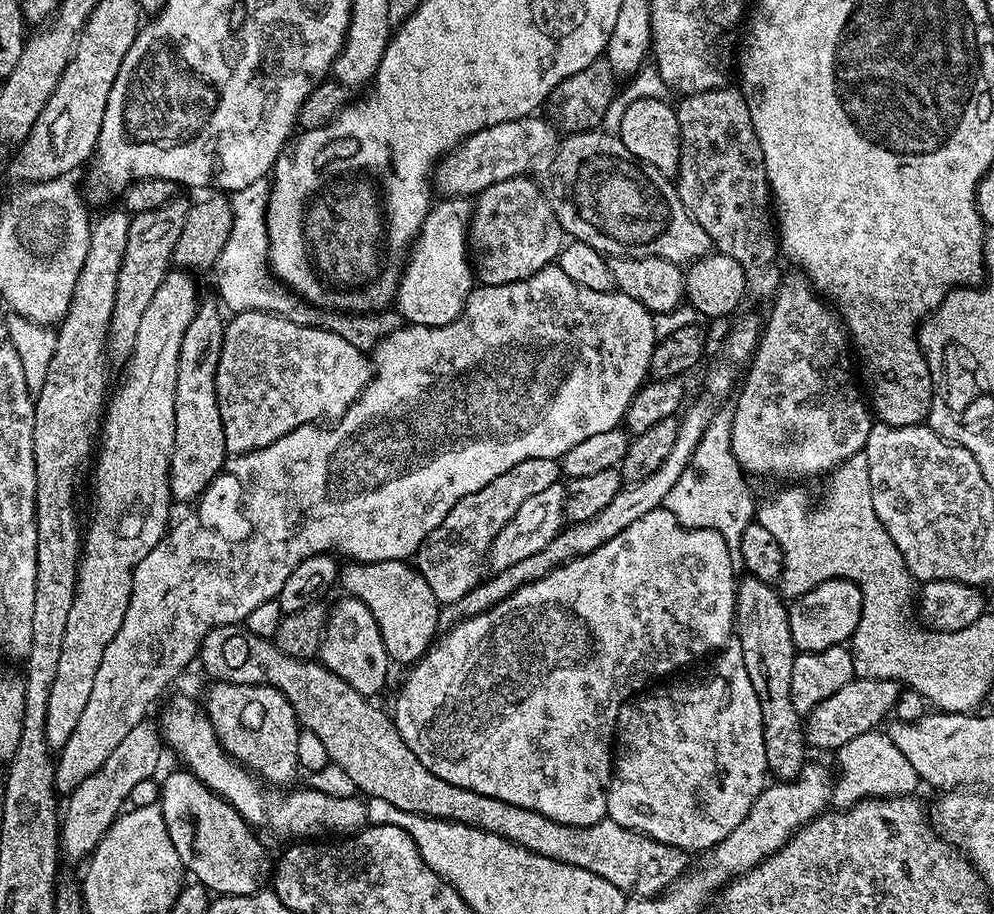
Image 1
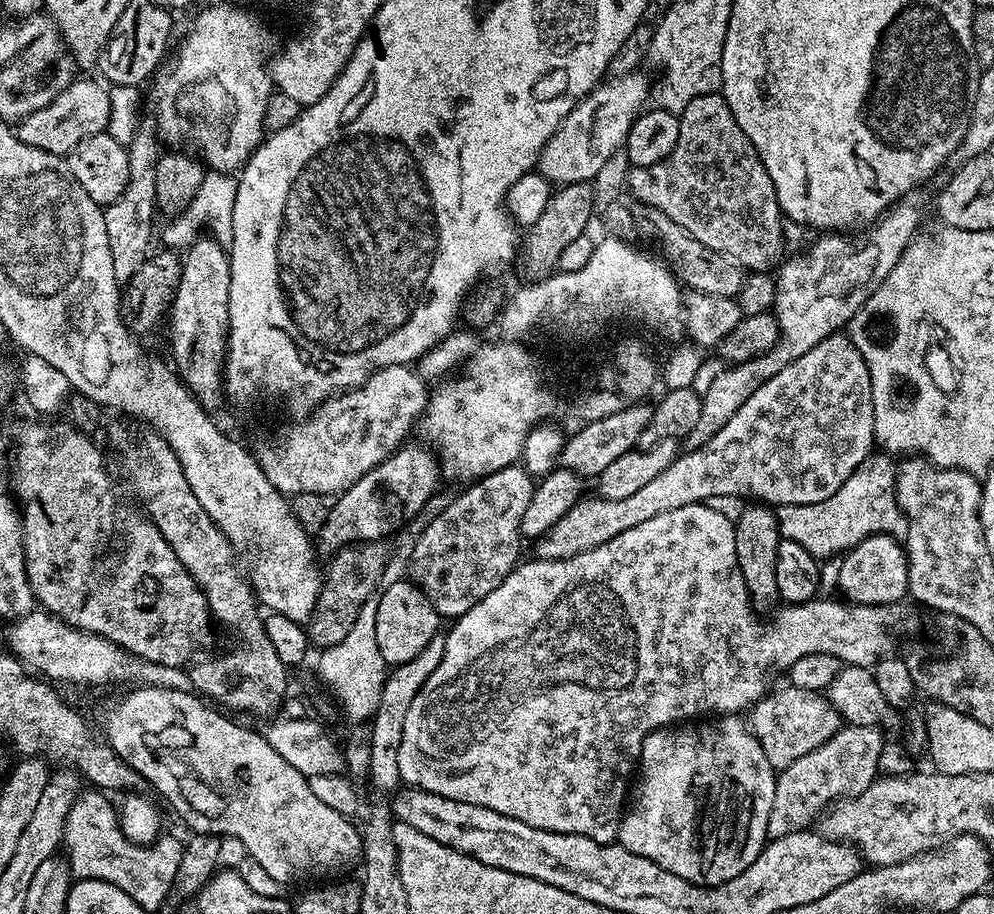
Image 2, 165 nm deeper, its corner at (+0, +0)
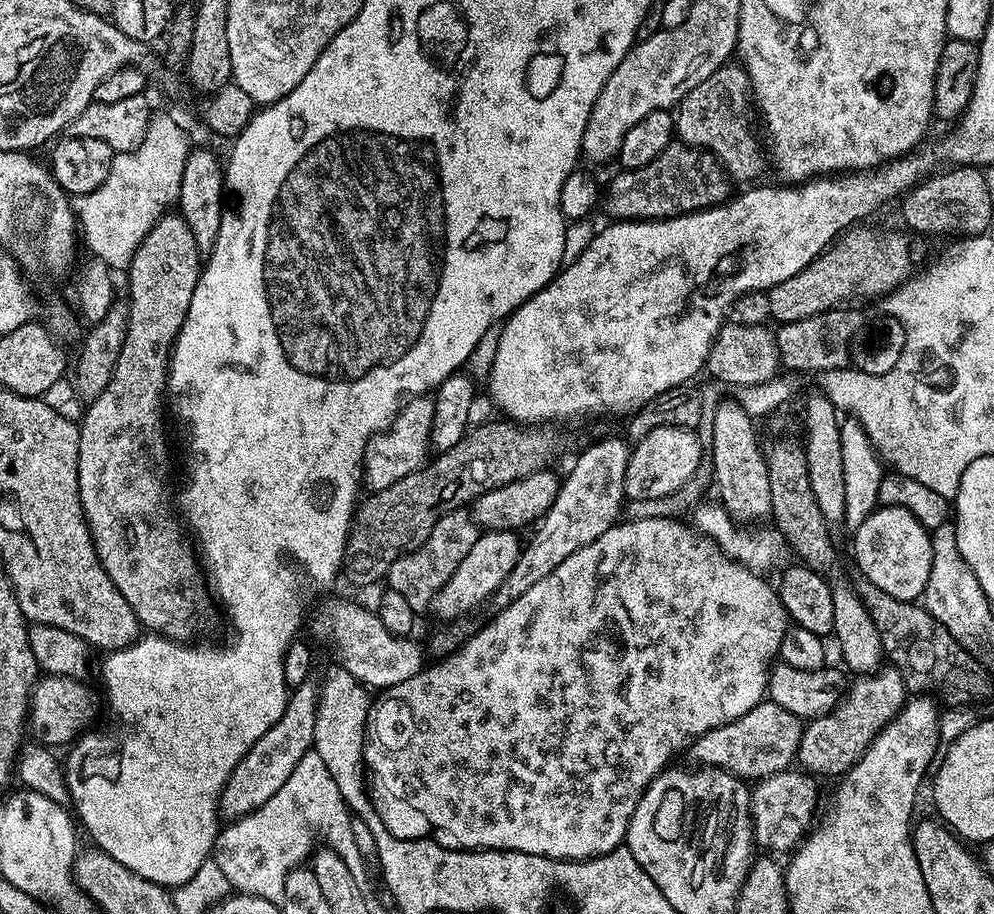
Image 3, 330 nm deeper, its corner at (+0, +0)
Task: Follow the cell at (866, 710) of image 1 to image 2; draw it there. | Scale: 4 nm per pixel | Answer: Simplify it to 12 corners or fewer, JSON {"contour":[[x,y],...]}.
{"contour":[[791,686],[751,705],[772,768],[818,750],[842,719],[824,692]]}

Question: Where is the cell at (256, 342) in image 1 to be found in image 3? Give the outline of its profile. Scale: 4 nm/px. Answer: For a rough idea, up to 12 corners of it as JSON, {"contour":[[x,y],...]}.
{"contour":[[414,396],[364,451],[369,493],[425,467],[433,397]]}

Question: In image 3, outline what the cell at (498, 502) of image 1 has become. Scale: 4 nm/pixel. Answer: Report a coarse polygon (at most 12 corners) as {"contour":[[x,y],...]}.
{"contour":[[447,512],[418,550],[390,566],[387,587],[429,607],[480,534]]}

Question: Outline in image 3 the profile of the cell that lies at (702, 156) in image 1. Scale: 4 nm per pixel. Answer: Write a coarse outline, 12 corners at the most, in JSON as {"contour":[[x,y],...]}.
{"contour":[[673,142],[617,171],[616,222],[669,220],[729,199],[723,164]]}

